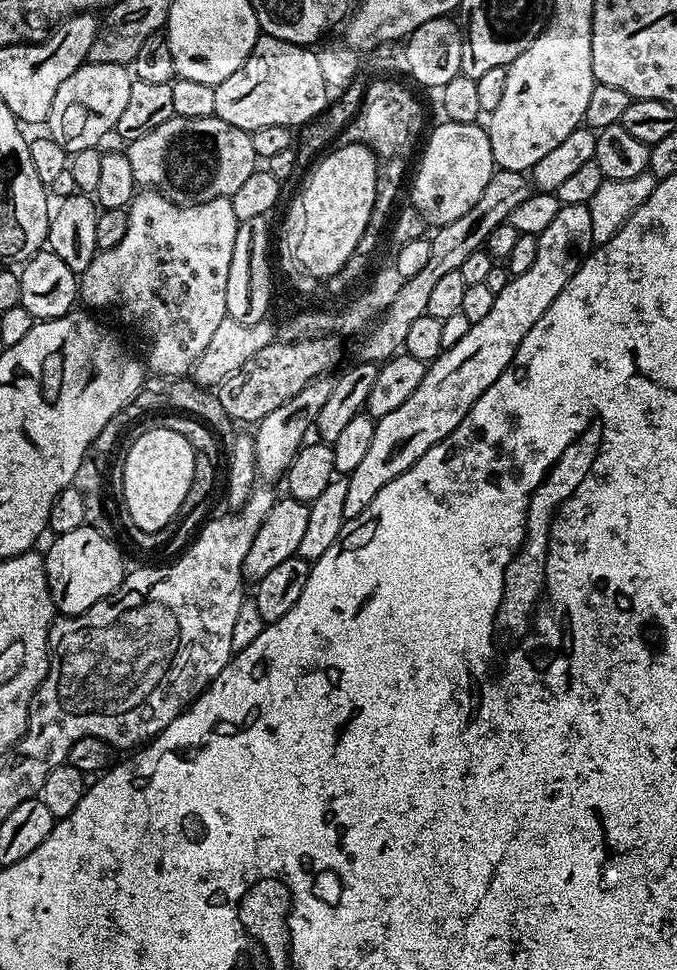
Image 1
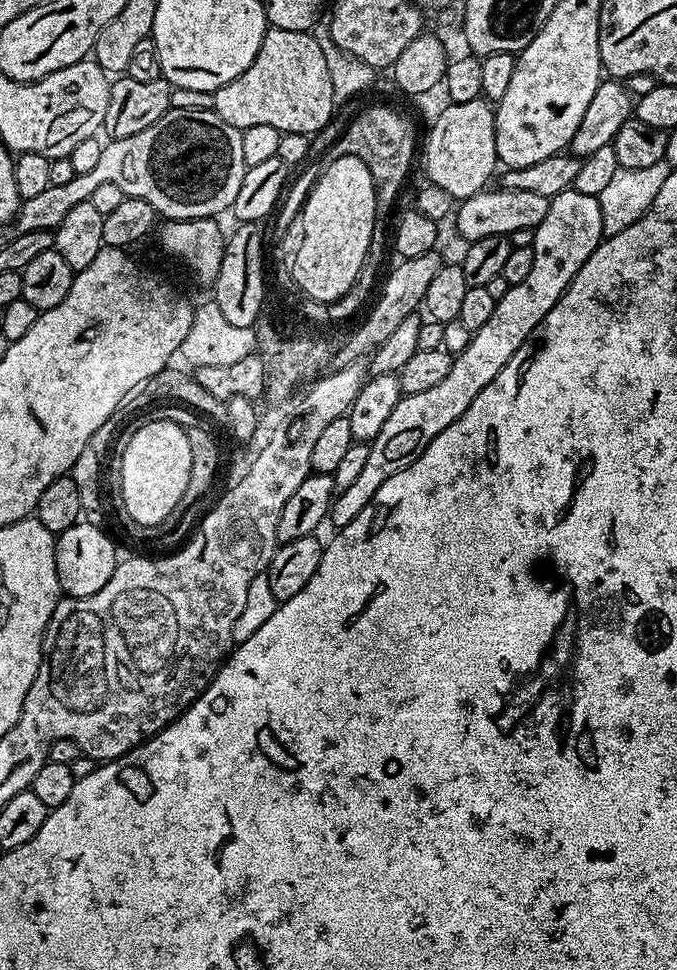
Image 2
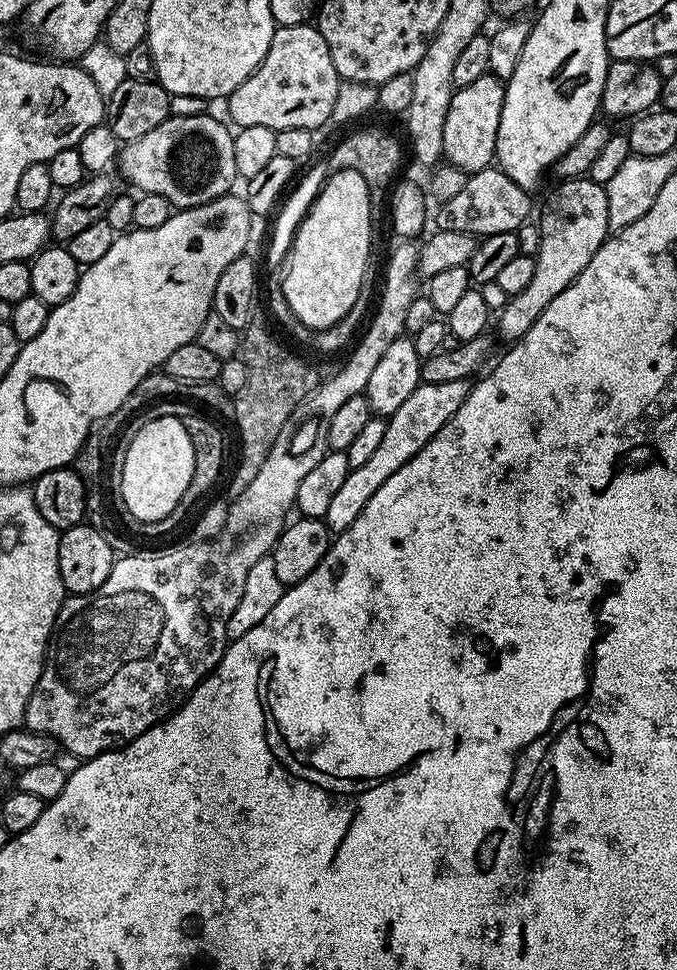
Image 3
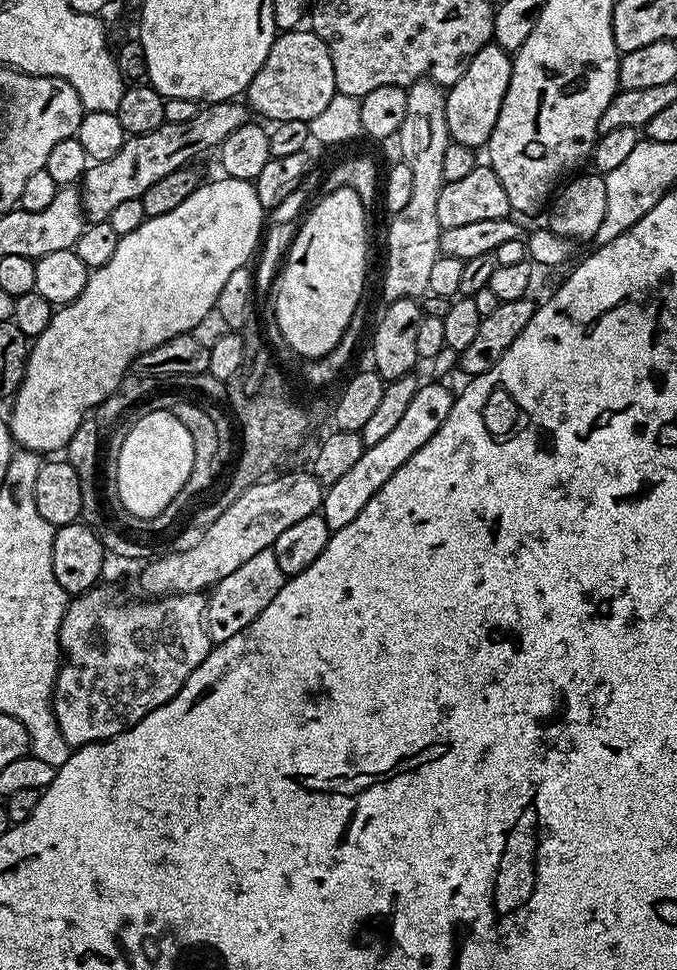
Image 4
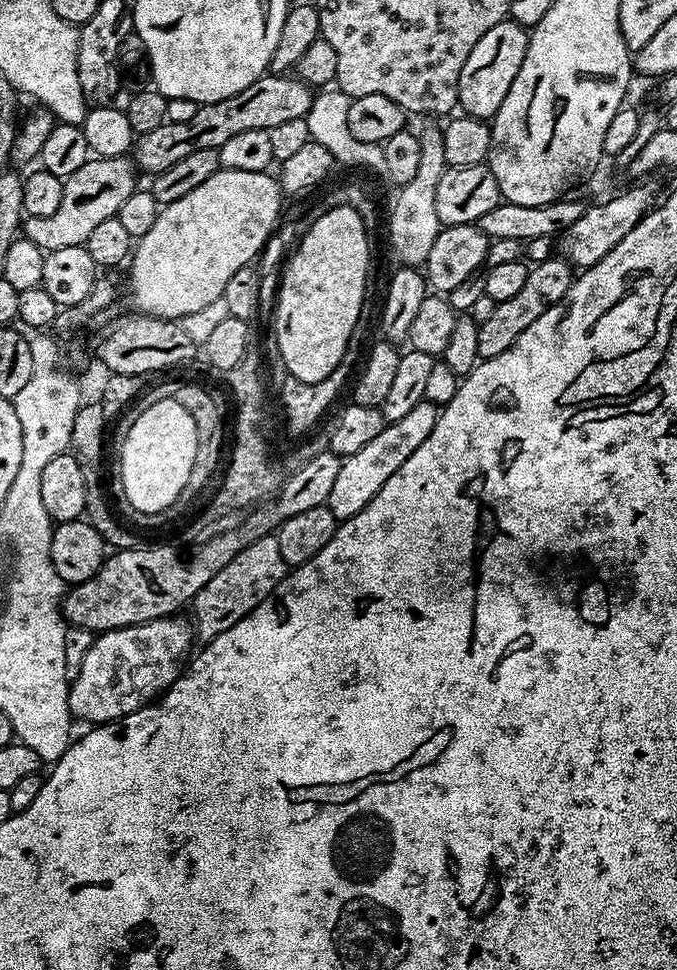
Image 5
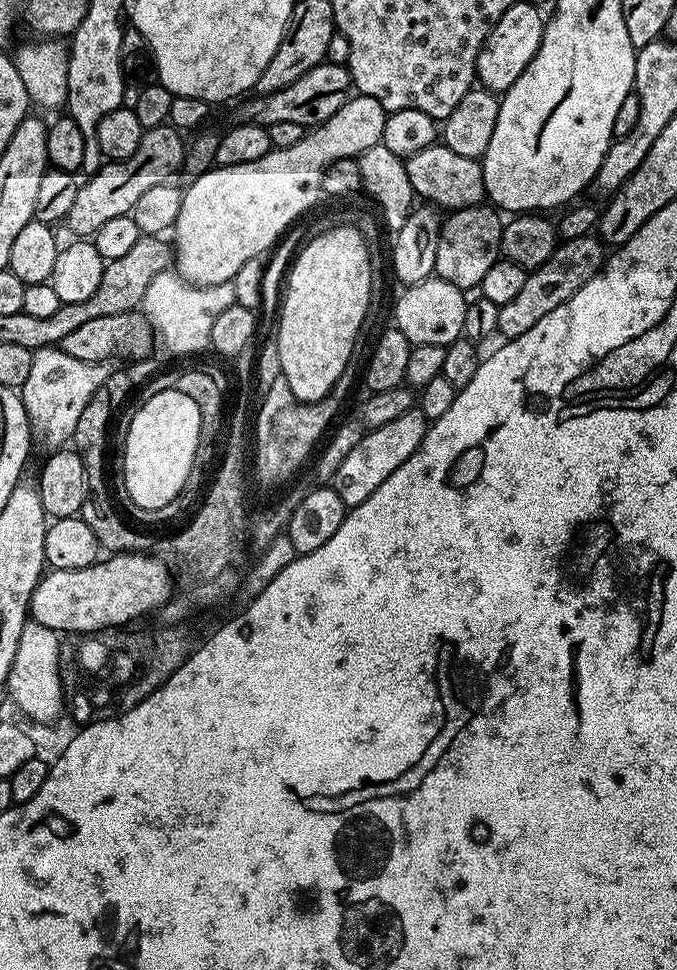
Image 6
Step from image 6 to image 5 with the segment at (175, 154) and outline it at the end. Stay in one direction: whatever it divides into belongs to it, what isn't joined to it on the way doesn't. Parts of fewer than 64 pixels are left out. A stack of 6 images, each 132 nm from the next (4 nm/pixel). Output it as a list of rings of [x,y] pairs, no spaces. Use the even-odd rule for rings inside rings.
[[[102,156],[90,158],[86,166],[74,170],[64,180],[62,203],[58,210],[50,214],[50,218],[27,217],[22,224],[22,232],[27,240],[34,242],[44,253],[63,250],[66,246],[84,244],[90,238],[90,233],[106,218],[119,213],[122,202],[130,198],[132,192],[137,191],[137,169],[128,156]]]

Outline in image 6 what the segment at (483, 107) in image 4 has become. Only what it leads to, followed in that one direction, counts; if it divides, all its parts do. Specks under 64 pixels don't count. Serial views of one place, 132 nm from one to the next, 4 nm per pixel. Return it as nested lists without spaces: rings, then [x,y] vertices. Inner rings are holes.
[[[517,2],[498,18],[498,22],[490,30],[490,34],[480,47],[480,53],[476,59],[476,79],[479,87],[487,88],[489,92],[503,94],[507,92],[514,82],[526,70],[526,66],[534,58],[538,46],[542,42],[545,17],[540,17],[540,12],[532,4]]]

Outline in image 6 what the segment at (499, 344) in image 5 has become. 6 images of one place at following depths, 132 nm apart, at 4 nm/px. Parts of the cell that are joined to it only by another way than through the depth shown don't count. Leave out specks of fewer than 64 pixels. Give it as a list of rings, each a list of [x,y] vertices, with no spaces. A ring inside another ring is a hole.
[[[599,235],[570,238],[557,243],[554,254],[550,254],[550,258],[542,262],[542,266],[528,272],[526,283],[519,294],[512,301],[499,305],[500,313],[497,318],[499,335],[504,338],[515,338],[526,334],[526,330],[530,330],[534,322],[546,318],[550,310],[558,310],[562,302],[566,302],[575,292],[582,290],[582,286],[586,286],[586,282],[590,282],[590,278],[594,278],[594,274],[598,274],[604,267],[605,259],[606,245]]]

